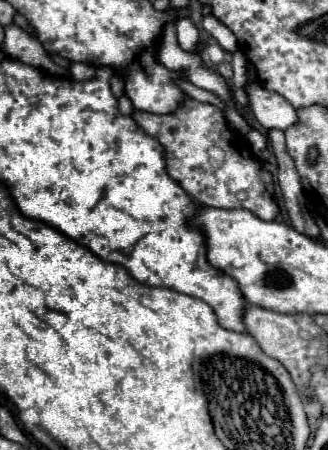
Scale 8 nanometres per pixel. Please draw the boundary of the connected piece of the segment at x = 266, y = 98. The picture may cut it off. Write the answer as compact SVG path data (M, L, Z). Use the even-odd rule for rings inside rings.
M246 82L244 90L248 94L250 108L256 120L266 130L272 130L272 128L286 130L298 122L296 110L290 106L290 102L286 102L286 98L282 98L280 94L274 94L262 88L260 82Z

